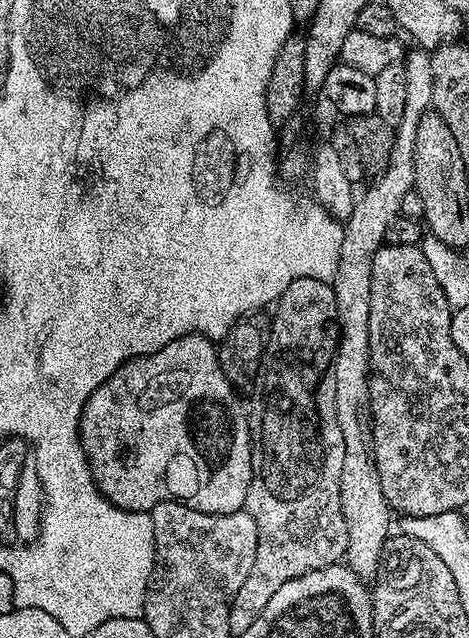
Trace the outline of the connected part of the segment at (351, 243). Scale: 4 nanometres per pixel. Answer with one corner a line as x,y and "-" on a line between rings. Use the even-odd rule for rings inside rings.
418,48
412,49
402,63
405,68
405,112
401,124
394,127
395,139
389,152
387,167
367,191
355,200
353,212
343,222
341,256
333,279
337,316
339,317
339,347
335,353
333,384
337,384
337,424
341,424
341,436
345,436
345,461
341,472
341,512
347,529
347,557
345,564
357,577
371,580
379,573
383,552
391,530
393,511
381,492
381,476
377,476
377,464
373,447
365,429
365,407
369,402
369,312
371,311
371,281
373,280
373,256
386,243
389,224
401,215
401,200
405,192
415,189
413,168
413,143
417,140
417,124
421,116
432,109
433,68
431,54

